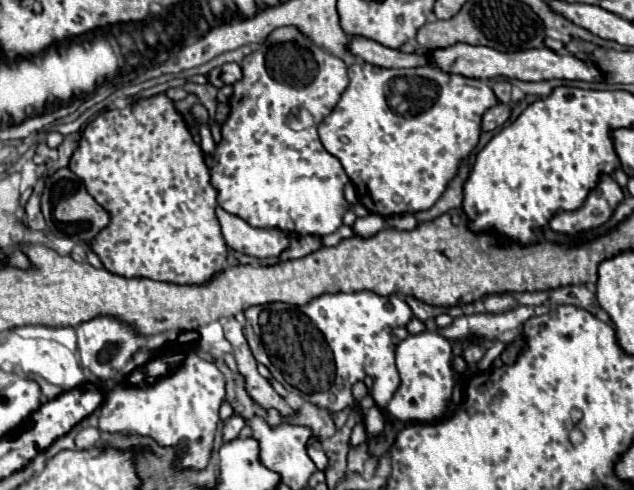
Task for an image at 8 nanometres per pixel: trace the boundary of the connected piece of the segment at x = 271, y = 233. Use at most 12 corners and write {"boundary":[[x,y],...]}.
{"boundary":[[216,208],[230,248],[256,258],[276,258],[288,248],[280,230],[252,228]]}

